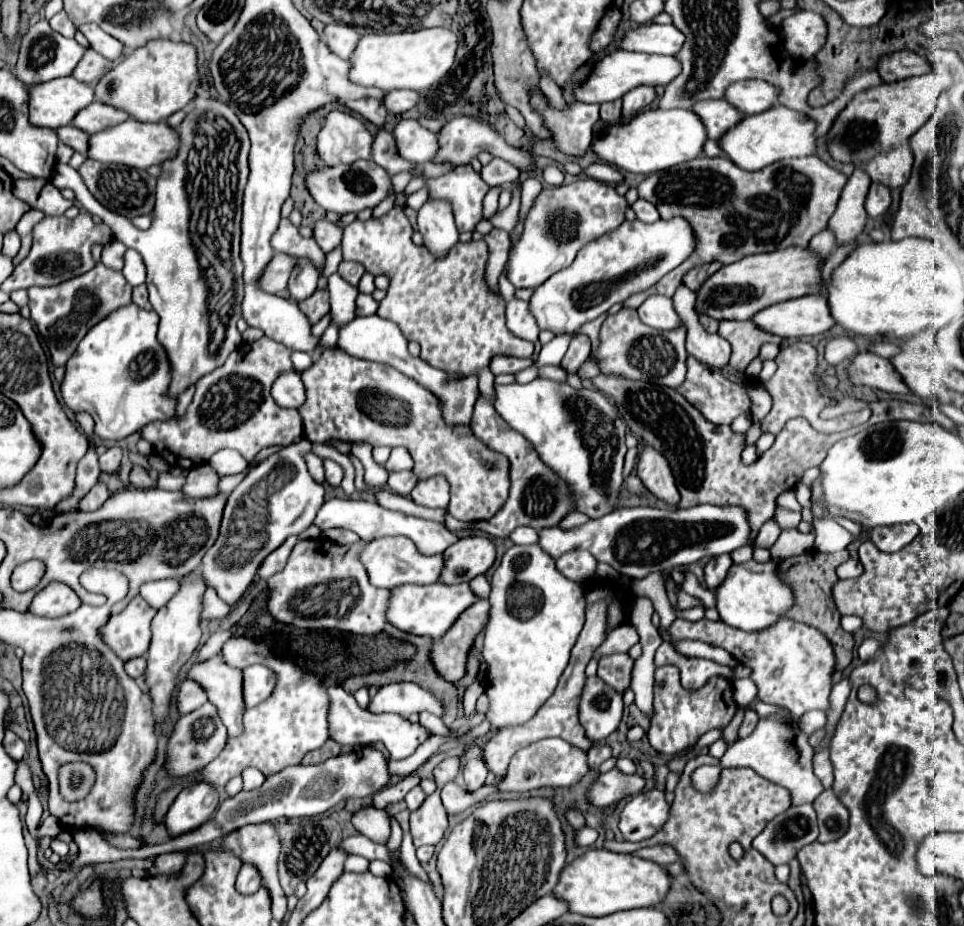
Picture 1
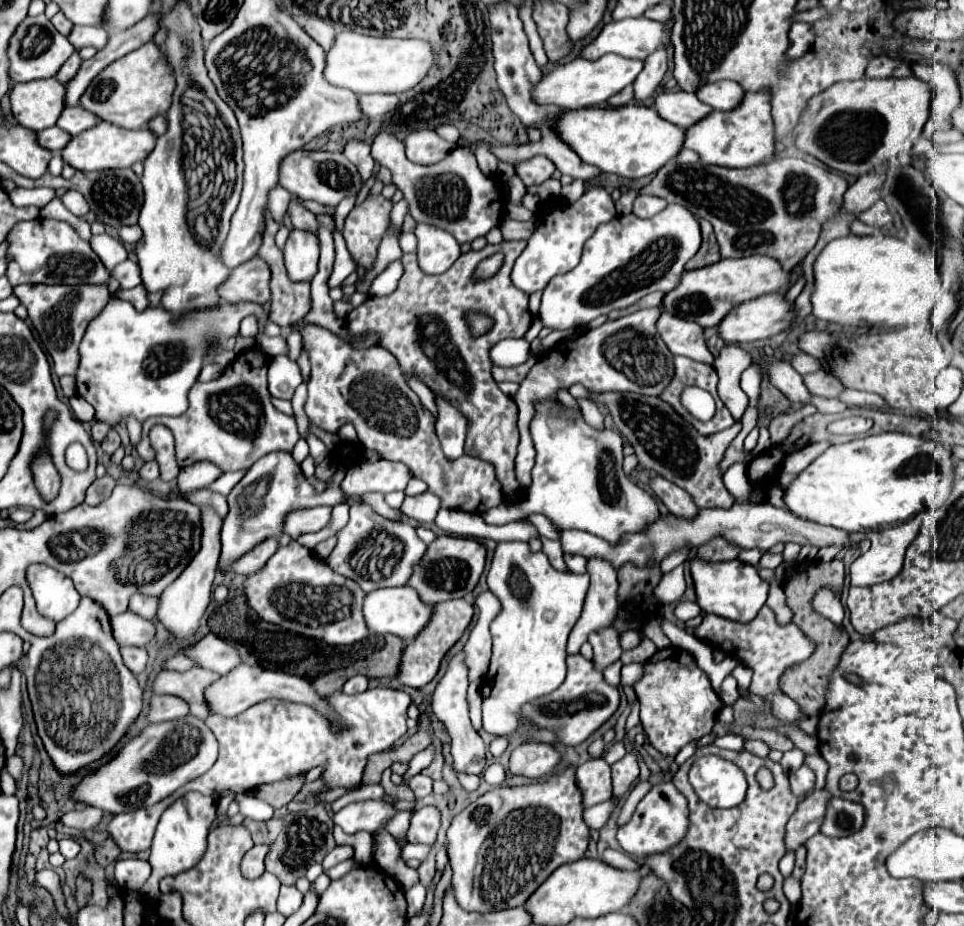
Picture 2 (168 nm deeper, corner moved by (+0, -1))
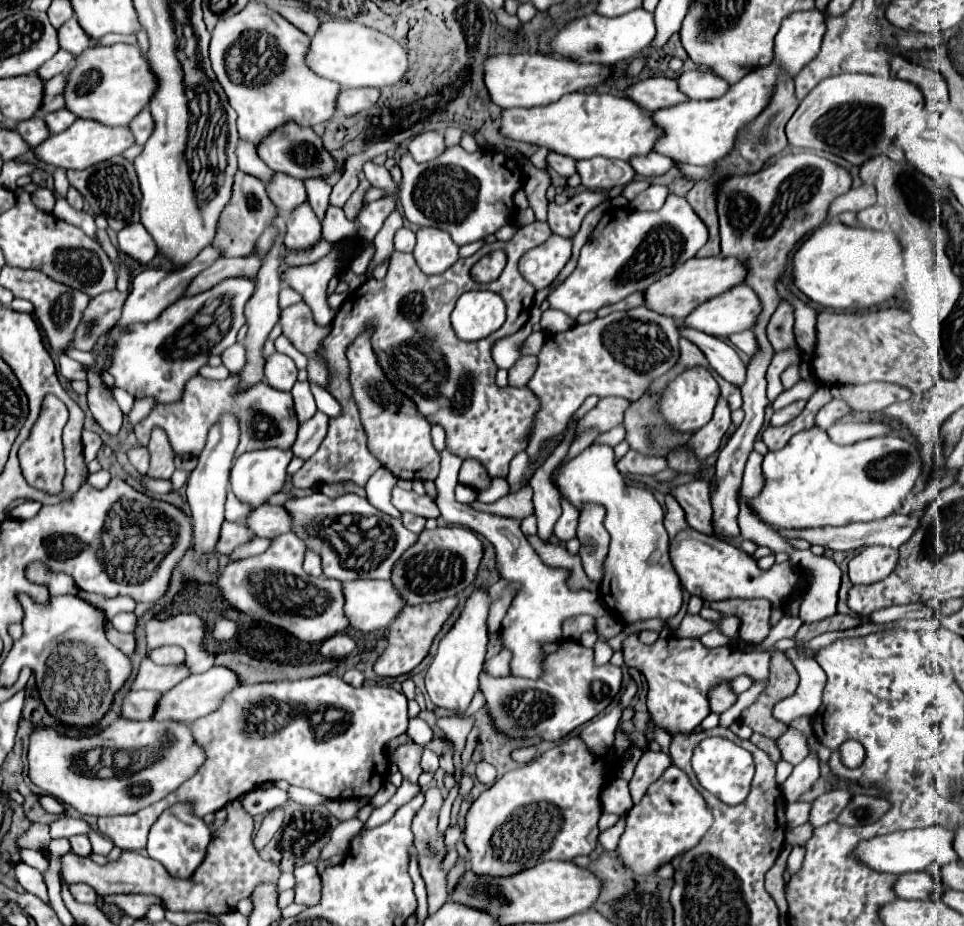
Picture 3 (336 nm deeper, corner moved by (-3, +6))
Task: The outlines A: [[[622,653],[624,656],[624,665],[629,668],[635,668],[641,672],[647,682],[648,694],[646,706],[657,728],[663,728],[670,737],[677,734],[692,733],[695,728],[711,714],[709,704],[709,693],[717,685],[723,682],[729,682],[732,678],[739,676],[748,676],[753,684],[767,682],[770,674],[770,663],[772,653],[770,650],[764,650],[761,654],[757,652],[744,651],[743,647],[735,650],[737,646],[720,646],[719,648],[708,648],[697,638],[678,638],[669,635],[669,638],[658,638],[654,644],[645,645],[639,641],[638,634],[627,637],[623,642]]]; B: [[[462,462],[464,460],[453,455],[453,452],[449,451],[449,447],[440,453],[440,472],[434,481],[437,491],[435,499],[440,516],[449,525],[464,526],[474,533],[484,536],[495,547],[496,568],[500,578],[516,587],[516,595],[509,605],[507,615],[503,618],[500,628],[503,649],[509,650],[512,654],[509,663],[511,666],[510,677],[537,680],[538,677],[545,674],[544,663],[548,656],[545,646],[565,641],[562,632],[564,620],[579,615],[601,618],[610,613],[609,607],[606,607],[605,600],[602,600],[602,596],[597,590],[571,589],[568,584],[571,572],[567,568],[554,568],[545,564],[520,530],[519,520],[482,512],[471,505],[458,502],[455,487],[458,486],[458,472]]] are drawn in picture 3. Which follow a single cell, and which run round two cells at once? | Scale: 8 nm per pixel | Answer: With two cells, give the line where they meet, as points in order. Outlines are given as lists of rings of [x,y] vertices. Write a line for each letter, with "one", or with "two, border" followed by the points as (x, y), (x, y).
A: one
B: one

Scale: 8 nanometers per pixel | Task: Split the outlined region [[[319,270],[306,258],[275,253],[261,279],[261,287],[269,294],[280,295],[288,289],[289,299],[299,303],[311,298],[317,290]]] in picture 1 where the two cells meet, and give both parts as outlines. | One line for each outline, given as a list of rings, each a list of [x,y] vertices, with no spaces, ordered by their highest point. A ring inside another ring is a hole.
[[[275,253],[262,276],[262,289],[269,294],[280,295],[289,286],[290,276],[297,265],[297,257],[285,253]]]
[[[297,258],[297,263],[296,269],[290,276],[287,289],[289,291],[289,299],[299,303],[313,296],[315,290],[317,290],[320,274],[319,270],[306,258]]]

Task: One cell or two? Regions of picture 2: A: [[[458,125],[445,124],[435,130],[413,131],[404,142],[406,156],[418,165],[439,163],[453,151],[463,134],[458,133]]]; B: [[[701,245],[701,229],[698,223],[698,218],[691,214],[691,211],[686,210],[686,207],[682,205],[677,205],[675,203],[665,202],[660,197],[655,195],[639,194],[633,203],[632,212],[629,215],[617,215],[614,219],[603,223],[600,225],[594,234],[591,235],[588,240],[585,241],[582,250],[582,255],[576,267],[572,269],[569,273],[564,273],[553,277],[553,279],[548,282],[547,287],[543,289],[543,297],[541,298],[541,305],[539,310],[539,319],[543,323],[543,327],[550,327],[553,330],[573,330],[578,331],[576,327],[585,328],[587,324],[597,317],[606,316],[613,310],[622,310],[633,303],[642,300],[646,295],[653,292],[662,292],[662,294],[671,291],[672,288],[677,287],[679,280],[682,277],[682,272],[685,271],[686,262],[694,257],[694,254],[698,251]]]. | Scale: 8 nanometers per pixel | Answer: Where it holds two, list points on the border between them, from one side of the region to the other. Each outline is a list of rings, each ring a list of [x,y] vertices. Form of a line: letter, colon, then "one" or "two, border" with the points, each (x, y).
A: two, border (435, 129), (442, 137), (455, 145)
B: two, border (666, 203), (660, 210), (646, 218), (631, 212)

